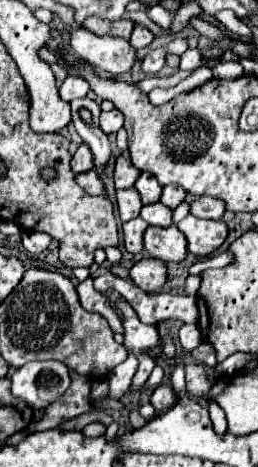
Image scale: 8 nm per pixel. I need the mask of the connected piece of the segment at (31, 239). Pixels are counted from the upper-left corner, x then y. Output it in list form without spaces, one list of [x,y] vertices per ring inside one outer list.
[[[37,232],[37,234],[23,234],[23,248],[29,254],[39,254],[49,244],[51,244],[51,238],[47,234],[41,234],[41,232]]]

